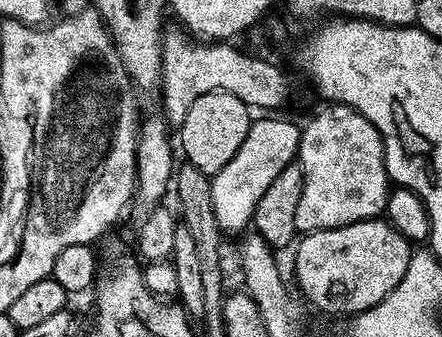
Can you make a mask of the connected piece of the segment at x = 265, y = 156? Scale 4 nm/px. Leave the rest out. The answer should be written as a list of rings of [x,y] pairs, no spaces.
[[[280,115],[257,116],[248,128],[246,139],[242,147],[238,147],[234,159],[230,159],[230,163],[226,163],[226,167],[222,167],[222,171],[218,171],[211,178],[214,215],[221,230],[247,230],[258,207],[258,199],[266,195],[266,187],[270,187],[270,183],[274,183],[274,179],[282,175],[287,165],[297,160],[300,152],[301,126],[287,121],[284,117],[276,116]]]

